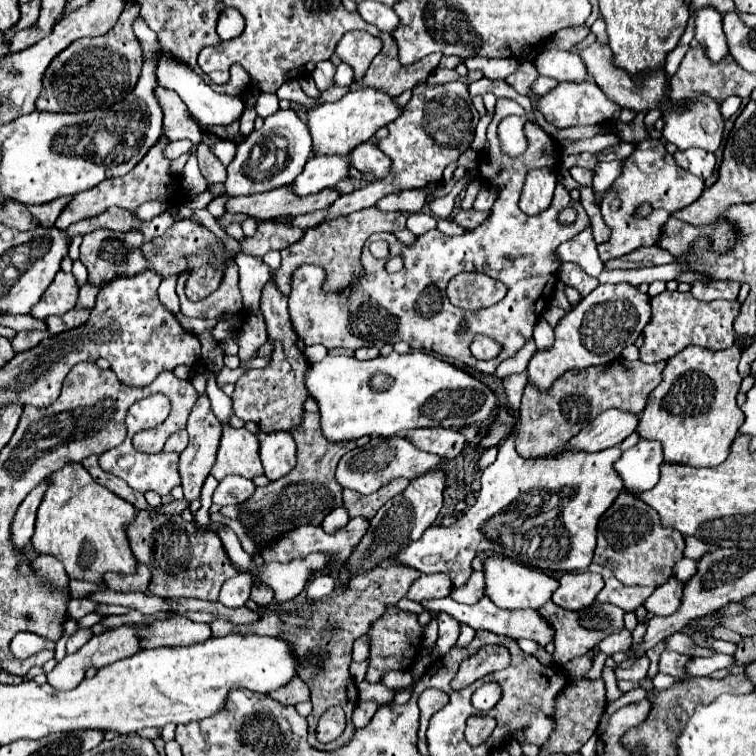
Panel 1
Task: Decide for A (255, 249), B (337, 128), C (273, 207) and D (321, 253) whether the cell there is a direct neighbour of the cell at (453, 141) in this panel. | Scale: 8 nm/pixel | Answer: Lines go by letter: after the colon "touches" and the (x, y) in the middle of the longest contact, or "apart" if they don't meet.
A: touches (288, 224)
B: touches (395, 118)
C: touches (309, 212)
D: touches (338, 216)

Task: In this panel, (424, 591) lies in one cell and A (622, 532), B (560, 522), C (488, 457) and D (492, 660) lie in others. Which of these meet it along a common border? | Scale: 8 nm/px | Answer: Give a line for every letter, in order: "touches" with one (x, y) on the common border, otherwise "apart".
A: apart
B: touches (441, 573)
C: apart
D: apart

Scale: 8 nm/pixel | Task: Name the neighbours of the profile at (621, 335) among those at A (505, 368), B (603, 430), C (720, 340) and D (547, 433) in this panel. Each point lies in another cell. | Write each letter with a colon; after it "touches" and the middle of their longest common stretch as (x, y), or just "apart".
A: touches (530, 359)
B: apart
C: touches (650, 315)
D: touches (556, 379)

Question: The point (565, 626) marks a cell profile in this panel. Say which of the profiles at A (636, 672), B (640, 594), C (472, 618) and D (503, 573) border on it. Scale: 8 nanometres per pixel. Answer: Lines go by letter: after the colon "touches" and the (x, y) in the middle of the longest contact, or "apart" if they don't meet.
A: apart
B: touches (612, 604)
C: touches (548, 622)
D: touches (543, 604)

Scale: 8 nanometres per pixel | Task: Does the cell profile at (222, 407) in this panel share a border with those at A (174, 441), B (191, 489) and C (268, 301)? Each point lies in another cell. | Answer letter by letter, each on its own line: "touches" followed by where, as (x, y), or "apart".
A: apart
B: touches (212, 409)
C: touches (232, 404)

